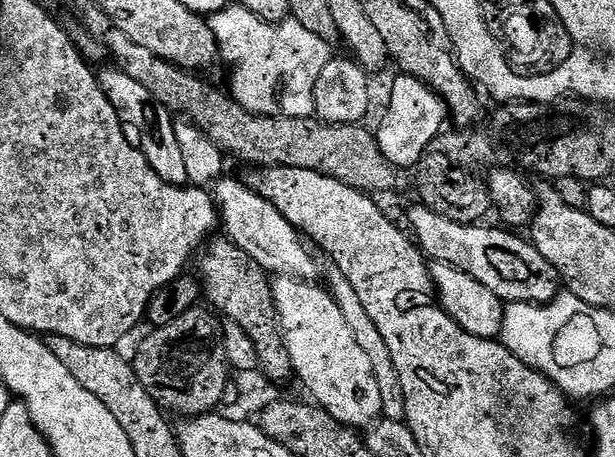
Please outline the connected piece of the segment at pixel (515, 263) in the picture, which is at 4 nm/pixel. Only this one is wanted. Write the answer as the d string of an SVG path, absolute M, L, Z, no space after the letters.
M420 208L410 209L408 220L412 223L411 235L414 240L416 235L415 243L429 261L441 260L442 263L457 268L464 272L460 274L494 294L502 302L546 305L557 299L557 277L547 267L532 268L530 261L523 260L516 253L516 244L507 236L507 231L504 233L496 228L479 228L476 222L461 222Z

